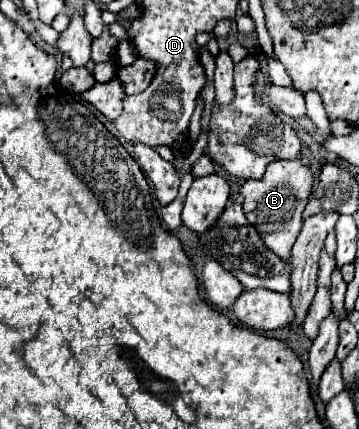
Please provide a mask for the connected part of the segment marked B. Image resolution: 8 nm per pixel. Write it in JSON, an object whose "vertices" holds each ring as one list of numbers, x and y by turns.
{"vertices":[[274,160,266,168,264,178,246,180,240,188,244,196,244,214,258,230,264,244,280,258,288,260,294,240,298,238,298,230,302,228,302,210,308,202,312,188,312,172,300,160]]}

